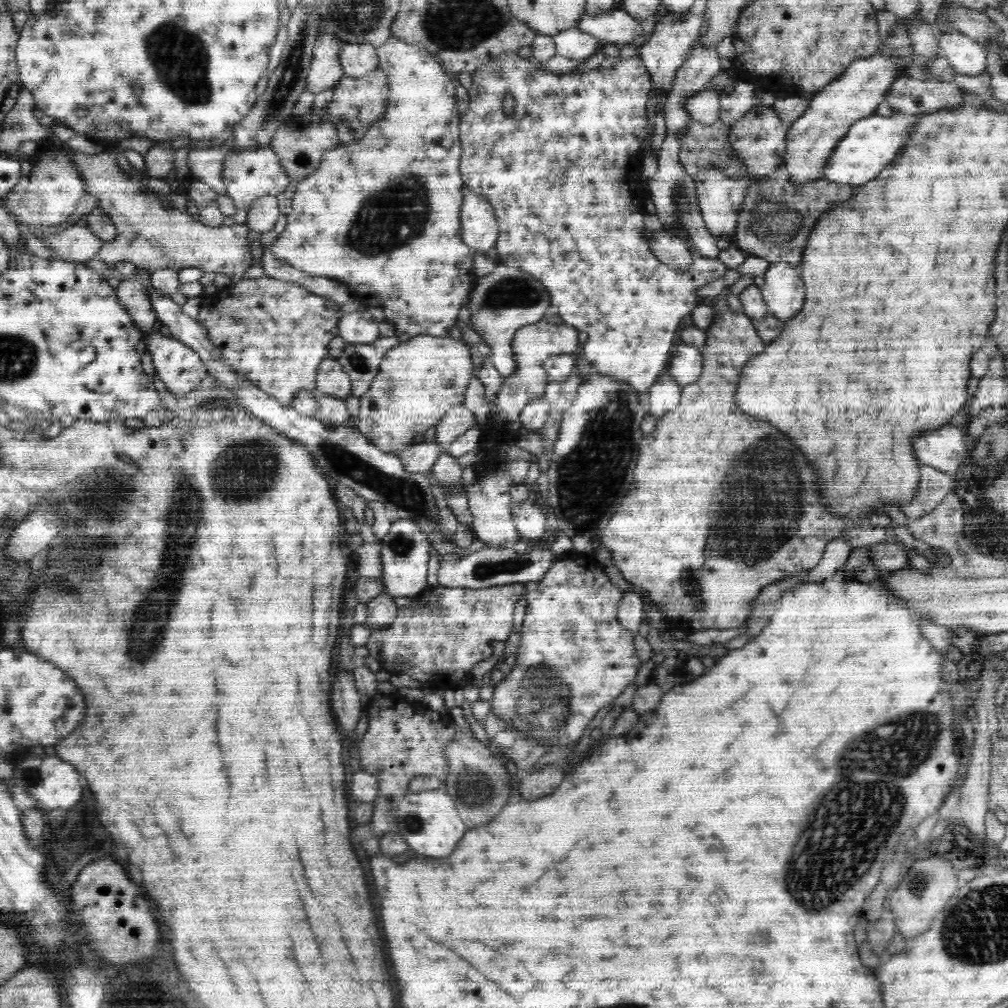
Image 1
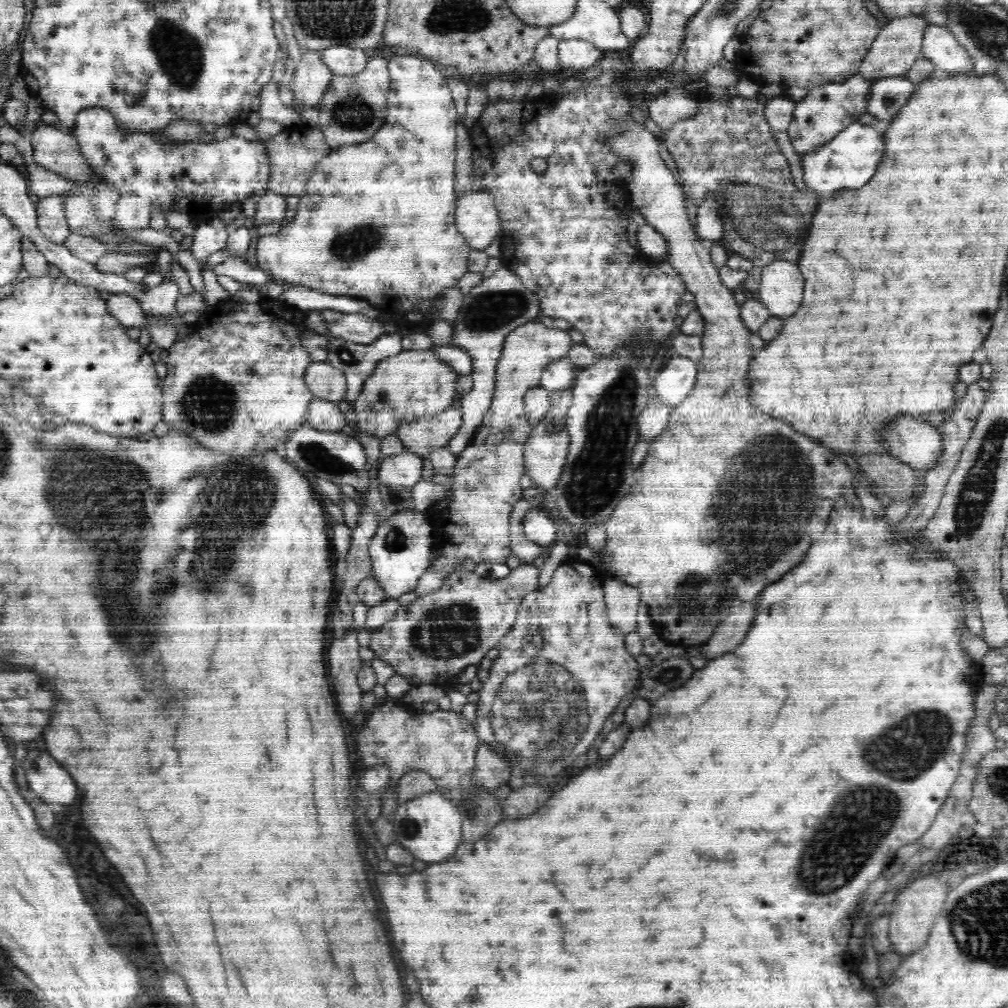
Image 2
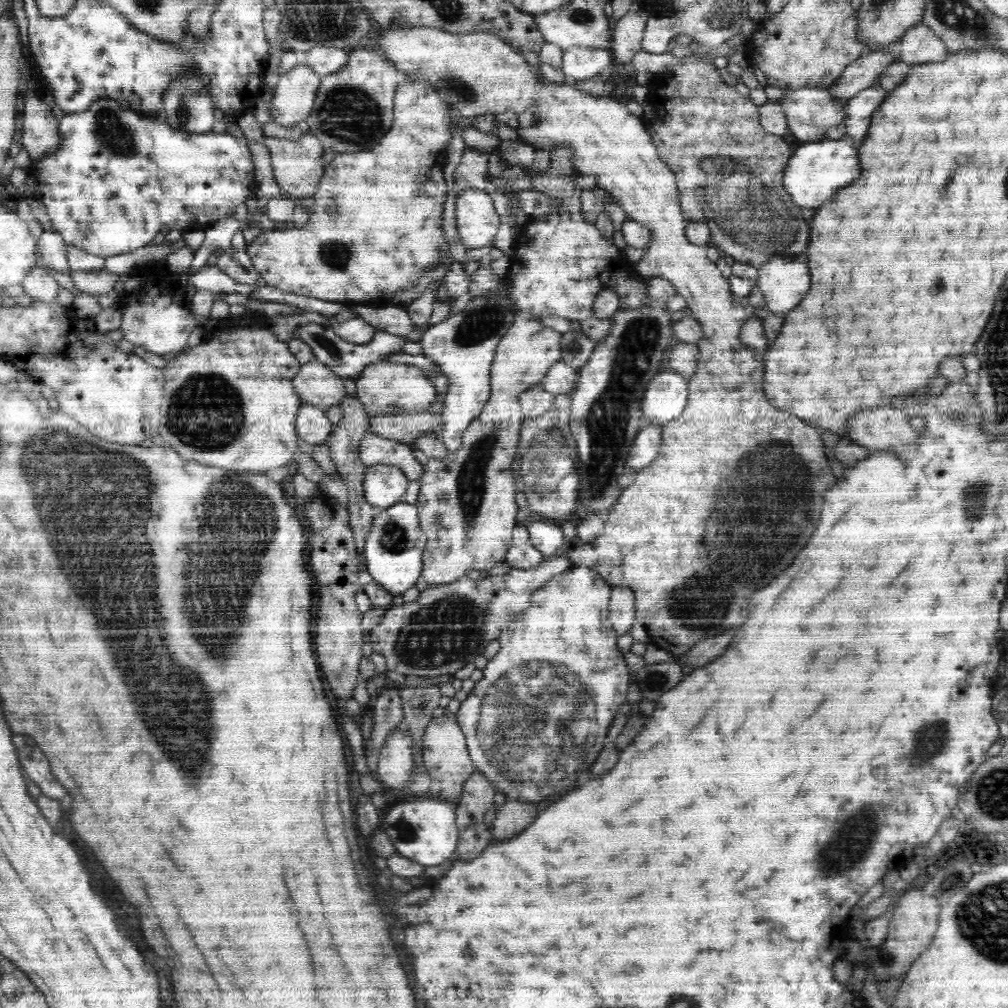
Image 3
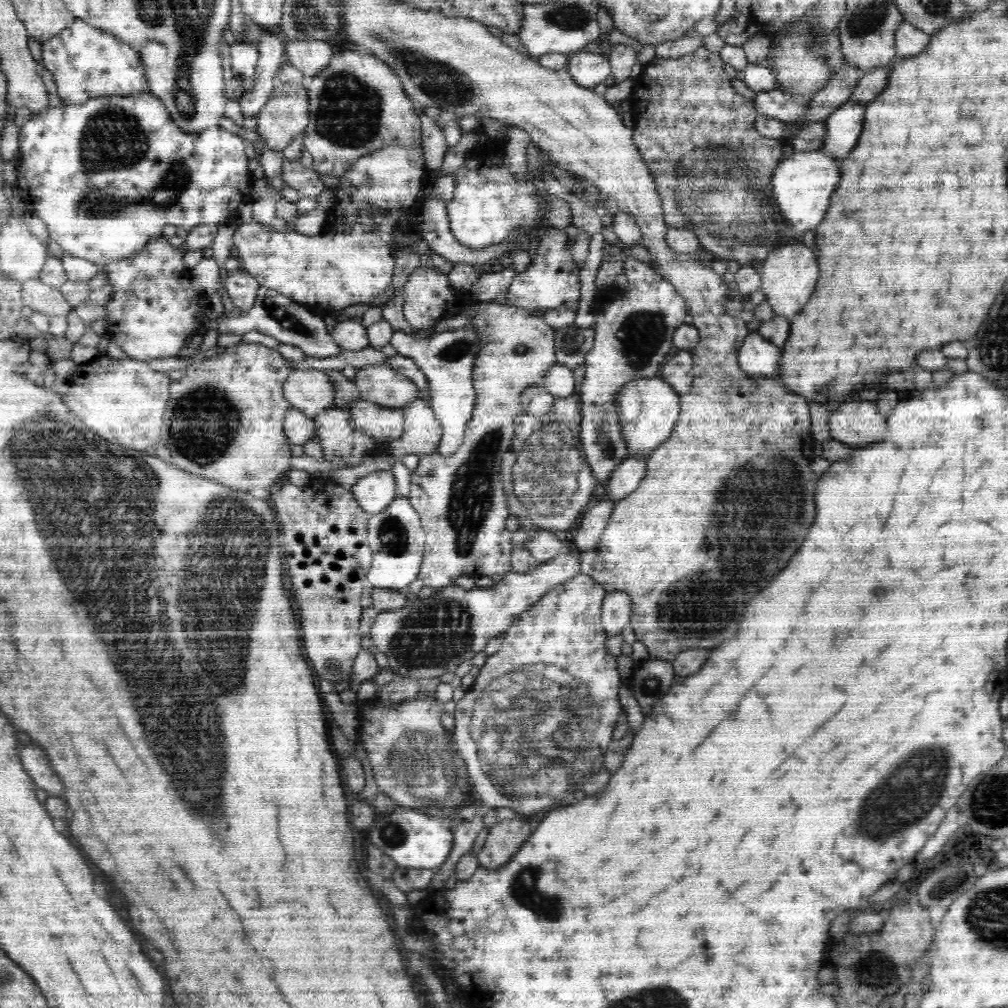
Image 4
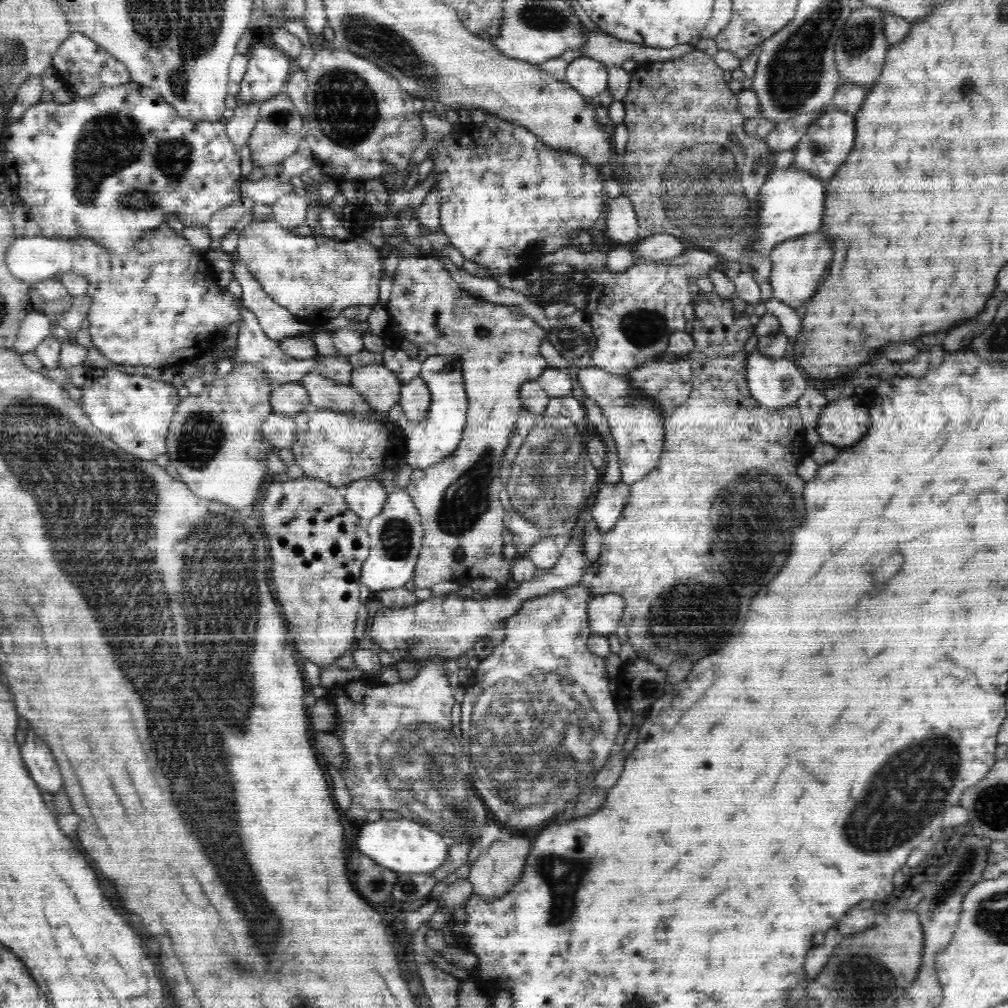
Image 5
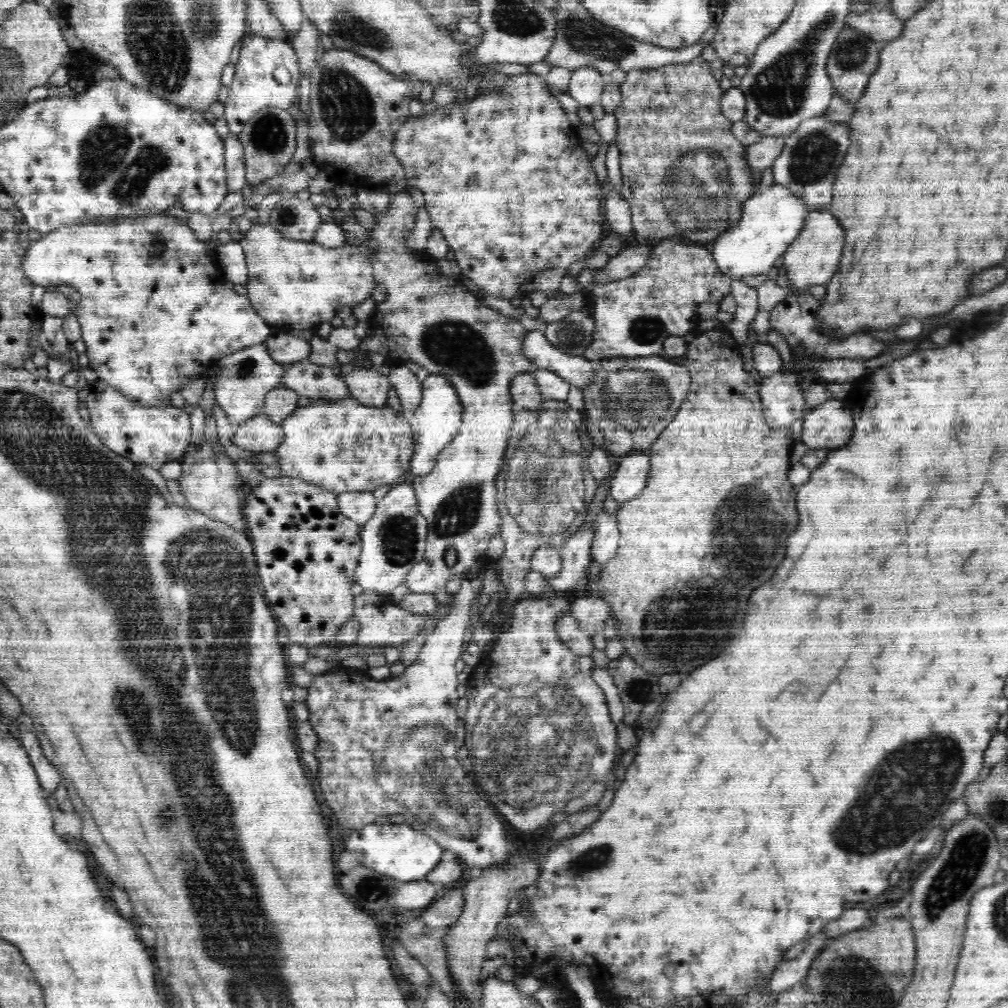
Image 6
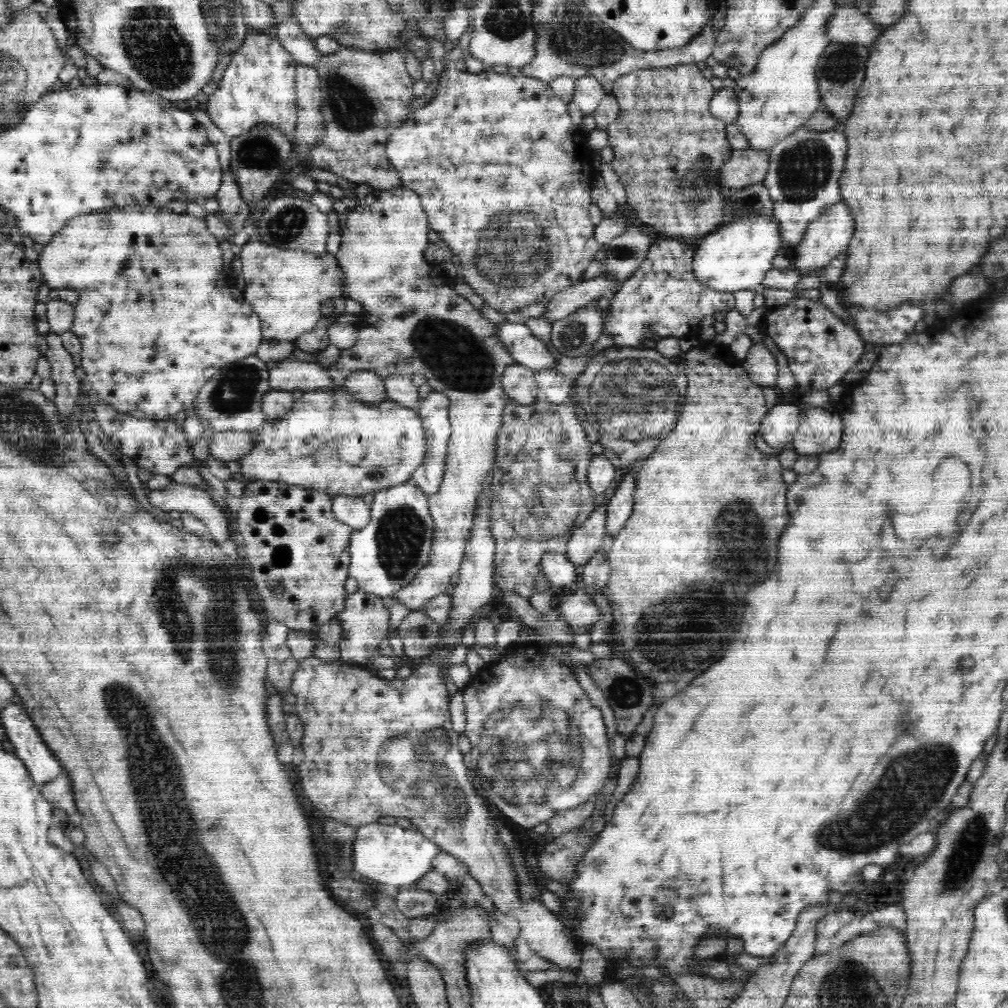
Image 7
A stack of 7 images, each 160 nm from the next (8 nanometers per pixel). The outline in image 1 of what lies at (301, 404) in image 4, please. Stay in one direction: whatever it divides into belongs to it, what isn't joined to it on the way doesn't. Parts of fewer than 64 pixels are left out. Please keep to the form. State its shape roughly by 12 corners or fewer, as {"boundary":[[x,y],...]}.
{"boundary":[[335,358],[318,367],[316,391],[345,399],[351,378]]}

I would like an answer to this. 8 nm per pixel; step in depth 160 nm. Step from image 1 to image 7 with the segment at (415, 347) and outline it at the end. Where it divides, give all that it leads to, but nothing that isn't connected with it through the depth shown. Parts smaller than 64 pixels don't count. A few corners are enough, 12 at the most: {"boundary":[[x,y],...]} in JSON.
{"boundary":[[356,371],[344,390],[361,403],[388,400],[384,379],[374,371]]}

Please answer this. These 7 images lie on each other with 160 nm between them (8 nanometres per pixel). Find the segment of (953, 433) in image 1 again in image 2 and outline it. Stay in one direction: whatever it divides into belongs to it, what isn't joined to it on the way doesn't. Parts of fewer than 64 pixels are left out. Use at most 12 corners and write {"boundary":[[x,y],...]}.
{"boundary":[[912,416],[894,420],[882,440],[915,470],[936,466],[942,435]]}

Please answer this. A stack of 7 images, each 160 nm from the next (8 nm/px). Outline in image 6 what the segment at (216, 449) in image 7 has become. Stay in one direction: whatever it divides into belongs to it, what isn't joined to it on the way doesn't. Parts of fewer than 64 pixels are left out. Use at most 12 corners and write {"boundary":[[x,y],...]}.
{"boundary":[[260,414],[234,431],[248,452],[269,452],[283,439],[282,424]]}

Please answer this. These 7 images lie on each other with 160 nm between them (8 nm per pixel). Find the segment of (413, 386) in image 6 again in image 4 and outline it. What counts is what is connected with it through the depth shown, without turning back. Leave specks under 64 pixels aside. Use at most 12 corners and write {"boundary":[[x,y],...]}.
{"boundary":[[426,393],[402,409],[396,458],[434,453],[443,430]]}

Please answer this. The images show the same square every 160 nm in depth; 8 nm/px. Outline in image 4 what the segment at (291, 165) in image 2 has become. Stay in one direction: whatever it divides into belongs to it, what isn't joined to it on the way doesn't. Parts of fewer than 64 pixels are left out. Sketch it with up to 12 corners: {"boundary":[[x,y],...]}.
{"boundary":[[286,160],[281,177],[300,195],[316,197],[324,184],[313,168]]}

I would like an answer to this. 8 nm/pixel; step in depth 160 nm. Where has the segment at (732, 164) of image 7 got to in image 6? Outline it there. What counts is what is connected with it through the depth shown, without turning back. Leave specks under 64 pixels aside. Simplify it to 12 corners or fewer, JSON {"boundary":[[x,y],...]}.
{"boundary":[[790,136],[762,137],[746,148],[750,171],[771,168]]}

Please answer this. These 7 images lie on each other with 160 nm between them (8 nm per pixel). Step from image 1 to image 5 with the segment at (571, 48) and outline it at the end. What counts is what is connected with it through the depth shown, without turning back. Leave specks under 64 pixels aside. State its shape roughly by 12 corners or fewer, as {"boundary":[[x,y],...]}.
{"boundary":[[582,56],[565,80],[585,98],[607,89],[607,67]]}

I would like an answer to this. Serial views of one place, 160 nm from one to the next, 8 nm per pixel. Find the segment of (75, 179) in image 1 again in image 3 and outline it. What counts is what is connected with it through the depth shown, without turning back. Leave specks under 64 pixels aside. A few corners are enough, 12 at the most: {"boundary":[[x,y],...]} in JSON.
{"boundary":[[57,230],[37,240],[39,264],[47,271],[70,274],[67,246]]}

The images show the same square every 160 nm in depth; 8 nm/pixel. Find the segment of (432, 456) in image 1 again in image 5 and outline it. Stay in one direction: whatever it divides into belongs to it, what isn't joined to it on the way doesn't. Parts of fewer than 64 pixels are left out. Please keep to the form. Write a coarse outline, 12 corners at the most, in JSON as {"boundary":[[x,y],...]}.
{"boundary":[[379,478],[345,486],[349,509],[369,522],[382,512],[389,491]]}

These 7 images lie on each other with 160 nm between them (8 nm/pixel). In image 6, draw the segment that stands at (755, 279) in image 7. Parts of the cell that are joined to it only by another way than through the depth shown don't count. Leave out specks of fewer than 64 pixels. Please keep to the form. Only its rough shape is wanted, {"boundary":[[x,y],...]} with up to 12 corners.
{"boundary":[[777,182],[710,248],[734,281],[764,275],[810,214]]}

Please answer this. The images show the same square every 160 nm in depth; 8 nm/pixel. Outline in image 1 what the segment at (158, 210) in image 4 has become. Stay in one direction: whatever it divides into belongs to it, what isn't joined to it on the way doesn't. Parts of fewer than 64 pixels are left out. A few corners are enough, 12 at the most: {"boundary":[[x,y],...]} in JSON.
{"boundary":[[268,148],[224,158],[226,192],[237,210],[277,196],[290,177]]}

